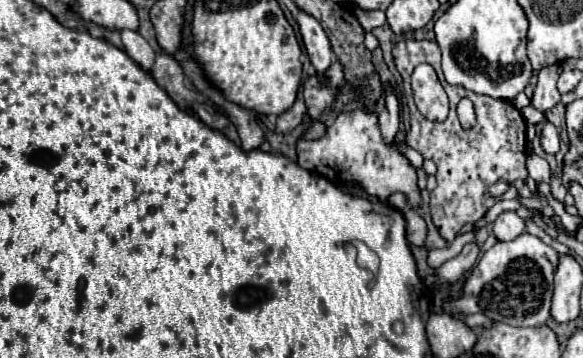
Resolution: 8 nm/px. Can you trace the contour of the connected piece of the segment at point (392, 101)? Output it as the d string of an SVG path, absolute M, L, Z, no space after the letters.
M386 85L384 91L386 91L384 93L386 95L386 107L378 115L378 119L380 119L380 129L384 135L384 141L392 143L396 137L396 131L398 131L398 97L396 97L396 91L392 85Z

